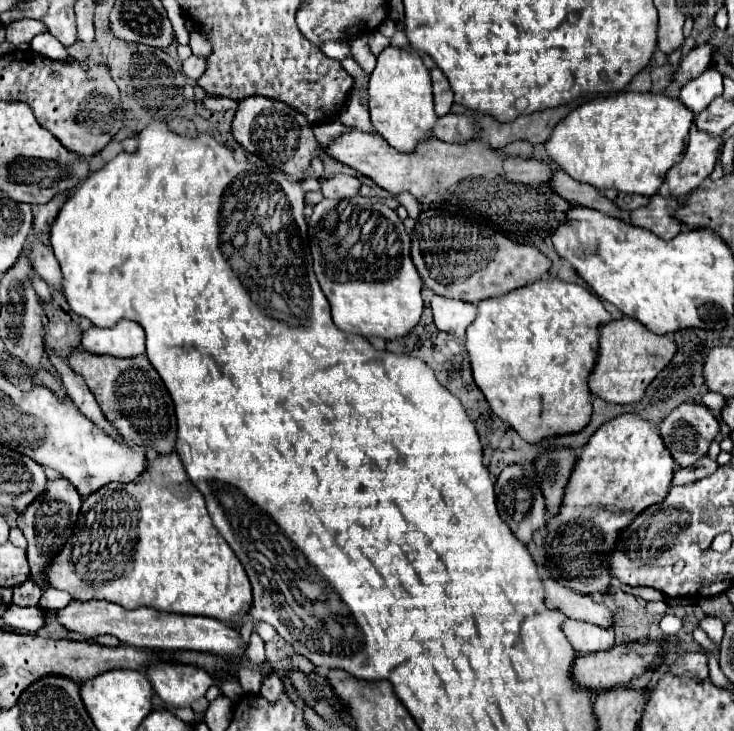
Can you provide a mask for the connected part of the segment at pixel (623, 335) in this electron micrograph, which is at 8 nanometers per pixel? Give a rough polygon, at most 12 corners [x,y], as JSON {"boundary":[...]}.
{"boundary":[[632,317],[600,327],[590,391],[640,401],[676,353]]}

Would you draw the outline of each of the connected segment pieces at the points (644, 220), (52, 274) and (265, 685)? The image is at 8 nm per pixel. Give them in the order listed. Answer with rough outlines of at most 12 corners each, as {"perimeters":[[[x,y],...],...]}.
{"perimeters":[[[650,197],[646,207],[630,213],[630,223],[662,239],[682,229],[672,215],[680,201]],[[30,245],[34,271],[54,289],[62,287],[60,265],[48,245]],[[276,673],[262,679],[262,697],[276,701],[284,685]]]}

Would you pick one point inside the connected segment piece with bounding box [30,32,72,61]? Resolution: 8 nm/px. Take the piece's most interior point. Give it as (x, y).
(45, 44)

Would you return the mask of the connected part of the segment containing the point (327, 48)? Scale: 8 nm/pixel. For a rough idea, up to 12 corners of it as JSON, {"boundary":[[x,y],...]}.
{"boundary":[[326,41],[322,53],[332,59],[350,57],[344,41]]}

